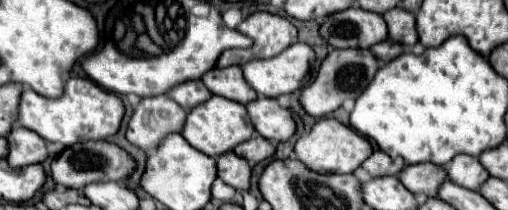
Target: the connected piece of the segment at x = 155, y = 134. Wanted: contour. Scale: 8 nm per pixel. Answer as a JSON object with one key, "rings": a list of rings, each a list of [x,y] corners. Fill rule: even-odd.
{"rings":[[[166,94],[142,98],[128,122],[126,140],[142,150],[154,150],[156,142],[160,142],[164,134],[180,132],[184,114],[186,110],[172,102]]]}

